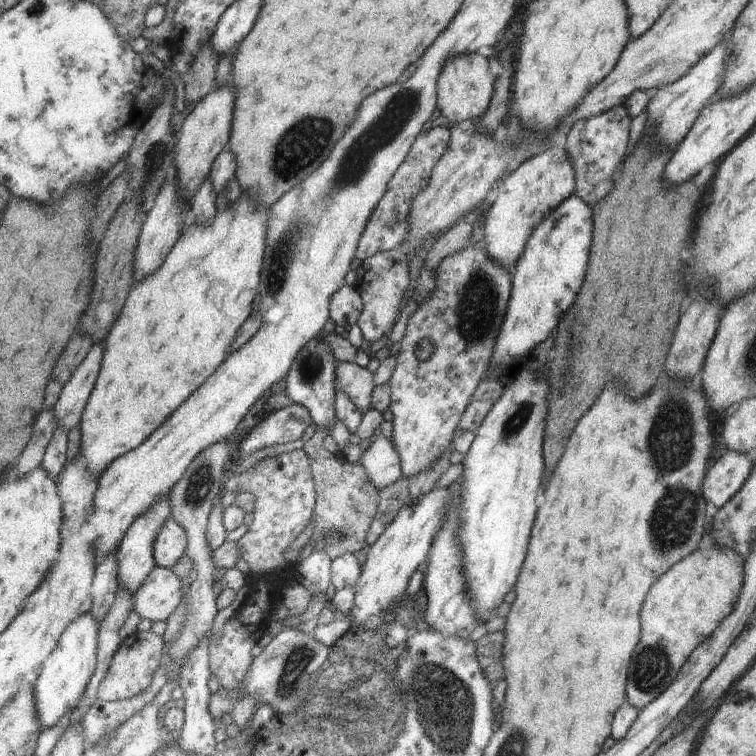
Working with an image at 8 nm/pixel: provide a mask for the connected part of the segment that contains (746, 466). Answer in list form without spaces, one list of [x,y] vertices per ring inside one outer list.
[[[727,451],[712,467],[706,471],[701,495],[706,502],[716,508],[724,506],[747,481],[753,463],[746,459],[745,454]]]

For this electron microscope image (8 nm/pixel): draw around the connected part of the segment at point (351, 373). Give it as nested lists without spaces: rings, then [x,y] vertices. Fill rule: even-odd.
[[[336,363],[335,390],[348,395],[348,398],[364,413],[369,406],[374,390],[373,374],[366,367],[356,363]]]

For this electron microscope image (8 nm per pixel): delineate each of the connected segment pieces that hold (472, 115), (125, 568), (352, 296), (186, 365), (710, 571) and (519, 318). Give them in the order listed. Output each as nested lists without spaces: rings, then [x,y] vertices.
[[[464,53],[447,58],[437,80],[440,112],[454,125],[469,126],[487,111],[493,95],[494,82],[495,78],[490,73],[488,58],[480,53]]]
[[[167,496],[166,499],[162,499],[159,503],[156,503],[154,507],[131,524],[128,532],[125,532],[124,540],[121,540],[120,546],[115,552],[119,590],[125,591],[132,597],[132,600],[134,600],[134,596],[145,583],[148,575],[157,566],[153,555],[153,544],[161,524],[164,524],[164,521],[170,514],[169,496]]]
[[[344,285],[330,299],[330,320],[338,327],[348,329],[357,324],[362,312],[362,297],[350,285]]]
[[[242,194],[237,201],[237,208],[226,212],[218,211],[212,224],[196,225],[188,224],[181,235],[178,237],[176,244],[164,259],[164,264],[160,265],[147,279],[135,283],[132,287],[124,306],[122,307],[120,316],[115,323],[110,326],[110,332],[105,340],[105,351],[101,362],[101,367],[95,382],[92,394],[88,398],[81,422],[78,426],[81,432],[81,440],[79,453],[76,460],[83,463],[87,470],[85,477],[98,478],[100,474],[106,472],[107,468],[119,457],[127,452],[138,448],[156,429],[166,422],[172,413],[192,396],[193,392],[199,386],[202,386],[216,369],[226,360],[226,357],[232,352],[231,344],[235,339],[239,328],[248,320],[248,317],[254,312],[252,310],[252,302],[259,292],[259,282],[261,268],[263,265],[265,248],[266,248],[266,216],[268,209],[261,210],[261,206],[252,205],[247,197]]]
[[[714,544],[676,563],[657,581],[640,612],[642,632],[626,682],[626,700],[639,711],[656,700],[678,676],[686,659],[735,609],[744,584],[743,558]]]
[[[574,195],[533,230],[512,266],[511,295],[490,359],[498,375],[550,338],[564,313],[572,308],[587,271],[592,231],[593,209]]]

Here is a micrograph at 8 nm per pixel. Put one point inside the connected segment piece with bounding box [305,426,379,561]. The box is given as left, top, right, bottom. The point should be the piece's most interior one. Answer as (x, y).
(346, 503)

